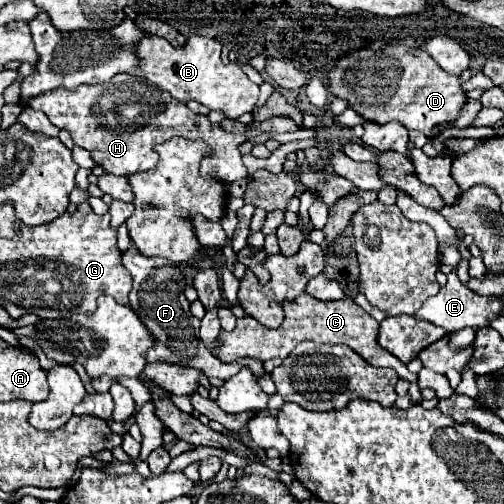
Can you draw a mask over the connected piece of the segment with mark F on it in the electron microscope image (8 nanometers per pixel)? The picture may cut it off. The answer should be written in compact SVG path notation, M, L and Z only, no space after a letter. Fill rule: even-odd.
M130 246L124 254L122 254L122 264L124 268L136 272L138 274L146 274L146 282L142 282L140 286L136 286L136 292L132 292L132 302L130 306L134 308L134 312L138 314L138 318L148 326L148 330L154 334L156 342L152 346L152 350L148 350L148 362L174 362L174 364L182 364L182 366L190 366L200 370L204 376L214 376L220 380L228 380L234 374L238 374L242 368L250 368L250 372L260 380L266 372L260 360L254 358L240 358L236 362L220 362L206 346L204 342L200 342L198 336L198 328L200 328L200 320L194 318L190 314L190 304L184 296L184 288L186 288L186 274L182 270L180 264L168 262L164 258L148 258L144 254L140 254L134 246ZM144 292L146 292L146 302L144 302Z

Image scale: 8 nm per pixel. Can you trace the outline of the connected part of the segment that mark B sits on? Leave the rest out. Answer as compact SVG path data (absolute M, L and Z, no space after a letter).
M144 36L134 46L138 68L148 82L160 86L178 102L186 104L190 100L196 100L210 110L224 112L228 118L240 118L242 114L254 110L260 90L240 70L240 64L224 64L220 60L220 50L222 44L206 36L190 36L188 44L182 48L174 48L158 36Z

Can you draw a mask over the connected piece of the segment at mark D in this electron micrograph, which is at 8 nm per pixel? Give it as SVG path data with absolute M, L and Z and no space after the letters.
M390 44L382 50L354 50L342 56L336 66L328 72L328 90L336 96L348 102L348 106L364 116L370 122L376 124L388 124L392 120L406 126L406 130L420 130L424 134L430 134L434 126L438 124L450 124L458 118L462 106L466 104L466 92L460 86L458 76L452 76L444 72L434 58L430 58L428 52L420 48L410 48L404 44Z

